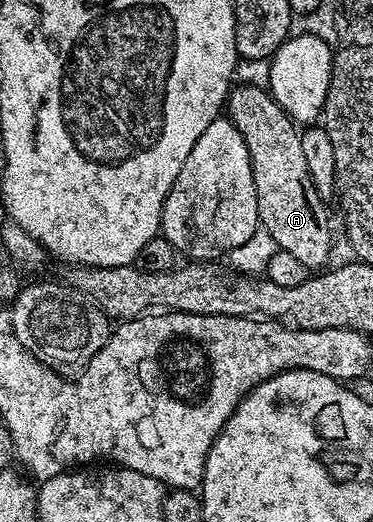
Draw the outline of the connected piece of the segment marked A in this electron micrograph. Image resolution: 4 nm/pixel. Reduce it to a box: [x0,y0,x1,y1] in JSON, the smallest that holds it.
[225,84,331,271]

